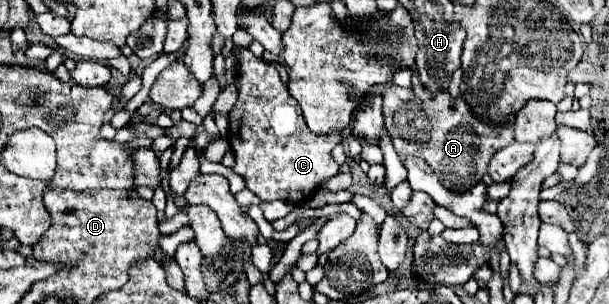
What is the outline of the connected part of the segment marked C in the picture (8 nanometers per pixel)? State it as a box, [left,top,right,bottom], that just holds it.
[229,47,341,201]

